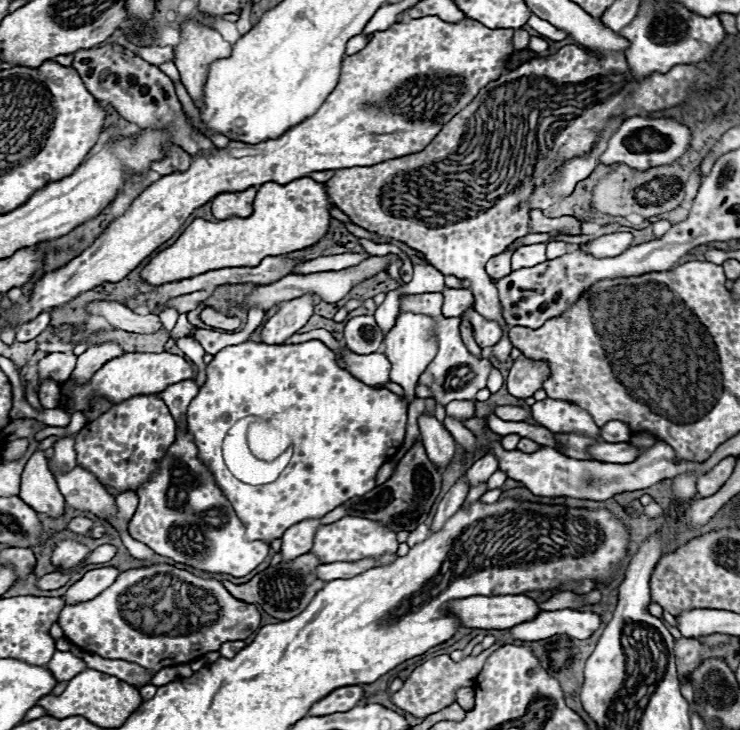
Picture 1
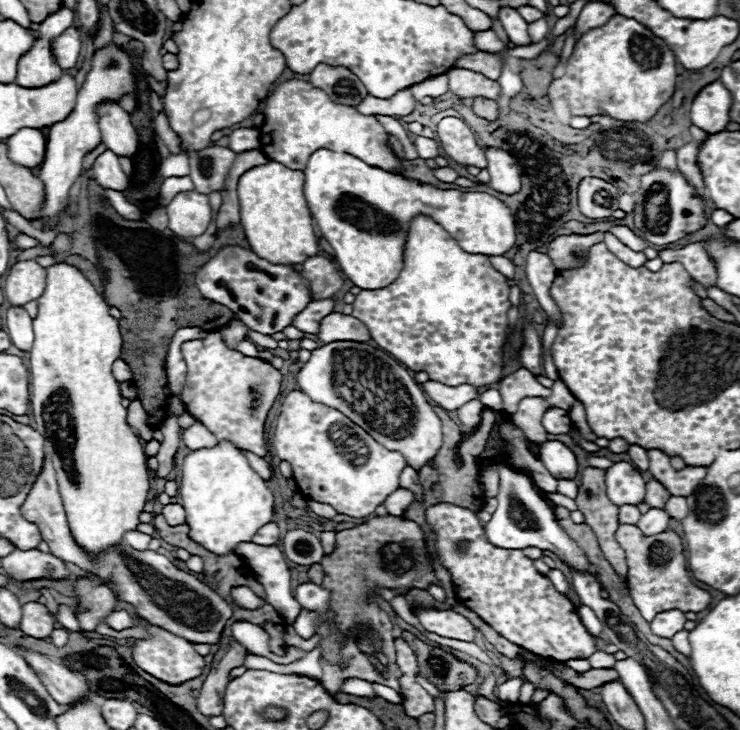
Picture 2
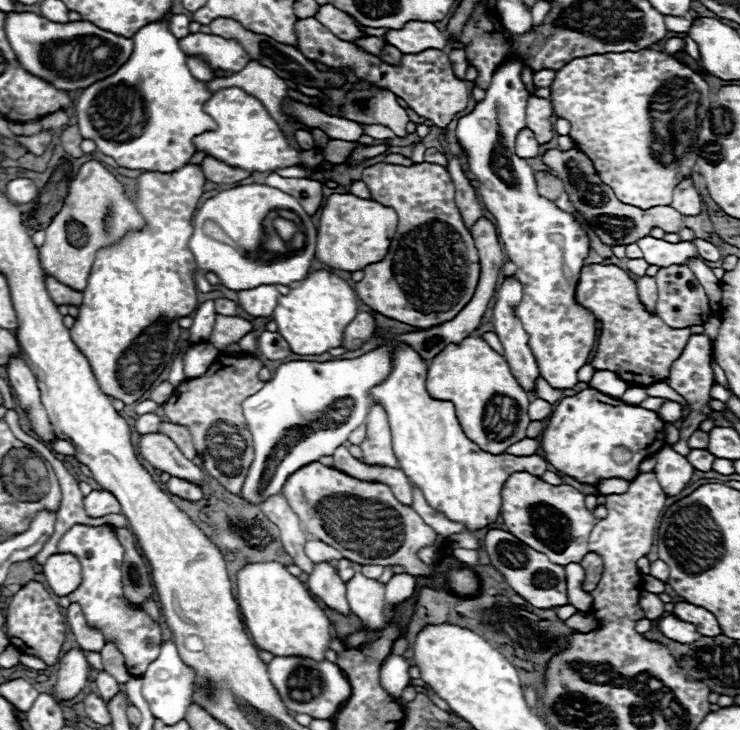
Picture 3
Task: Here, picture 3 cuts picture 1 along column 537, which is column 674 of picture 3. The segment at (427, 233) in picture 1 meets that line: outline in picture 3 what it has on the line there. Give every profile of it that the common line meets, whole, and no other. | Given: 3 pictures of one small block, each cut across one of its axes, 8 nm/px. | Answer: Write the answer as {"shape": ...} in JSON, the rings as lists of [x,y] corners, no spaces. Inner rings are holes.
{"shape":[[[650,48],[638,52],[606,52],[566,64],[566,68],[558,70],[550,90],[554,112],[570,122],[568,136],[574,146],[592,160],[602,182],[614,190],[618,200],[642,210],[670,206],[674,186],[694,172],[694,162],[690,164],[688,158],[690,154],[694,156],[692,138],[700,128],[700,120],[694,118],[704,118],[710,110],[710,86],[700,74],[680,64],[676,58]],[[686,118],[696,122],[694,128],[684,126]]]}

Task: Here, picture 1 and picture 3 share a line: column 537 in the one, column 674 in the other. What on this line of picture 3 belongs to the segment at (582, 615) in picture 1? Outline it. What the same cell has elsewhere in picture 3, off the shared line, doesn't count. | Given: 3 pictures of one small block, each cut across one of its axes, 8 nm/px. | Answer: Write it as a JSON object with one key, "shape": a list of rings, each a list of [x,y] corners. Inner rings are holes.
{"shape":[[[672,614],[660,620],[660,632],[666,638],[670,638],[674,642],[680,642],[680,644],[694,644],[694,640],[702,638],[702,634],[696,630],[694,624],[682,622],[676,616],[672,616]]]}

